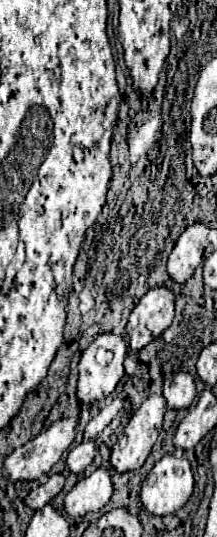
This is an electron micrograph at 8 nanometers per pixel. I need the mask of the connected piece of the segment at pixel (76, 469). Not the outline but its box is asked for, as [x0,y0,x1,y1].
[65,441,97,473]

